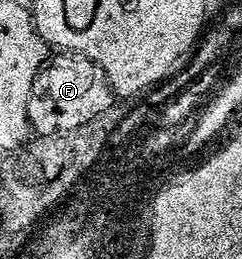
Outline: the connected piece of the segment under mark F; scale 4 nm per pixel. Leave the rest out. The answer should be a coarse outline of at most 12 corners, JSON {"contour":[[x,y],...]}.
{"contour":[[51,54],[28,93],[35,136],[104,113],[110,83],[87,55]]}

